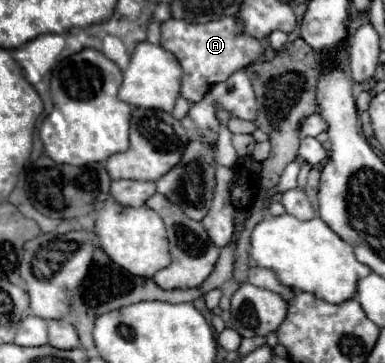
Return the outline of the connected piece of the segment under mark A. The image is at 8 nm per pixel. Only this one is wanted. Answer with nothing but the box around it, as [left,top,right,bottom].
[160,17,266,103]

